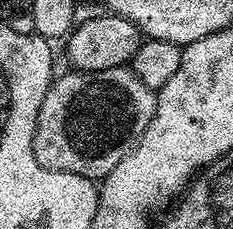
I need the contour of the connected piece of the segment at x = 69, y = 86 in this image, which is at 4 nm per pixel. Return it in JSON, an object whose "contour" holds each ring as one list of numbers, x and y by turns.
{"contour":[[124,65,104,71,76,71,52,82,37,113,33,153,50,171,77,173,101,181,132,149,153,121,156,92]]}

